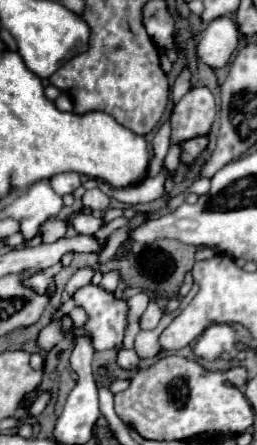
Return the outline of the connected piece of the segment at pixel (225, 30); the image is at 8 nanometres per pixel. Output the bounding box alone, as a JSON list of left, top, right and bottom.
[199,16,239,68]

